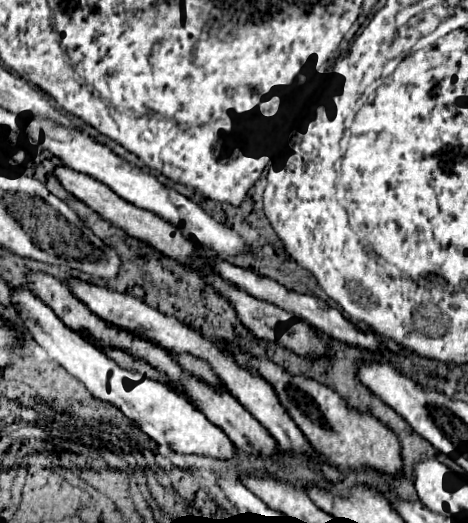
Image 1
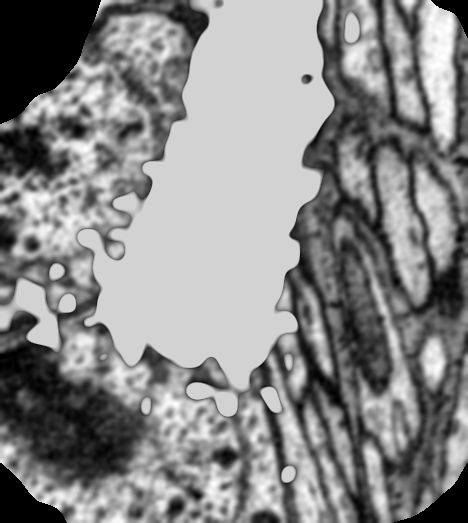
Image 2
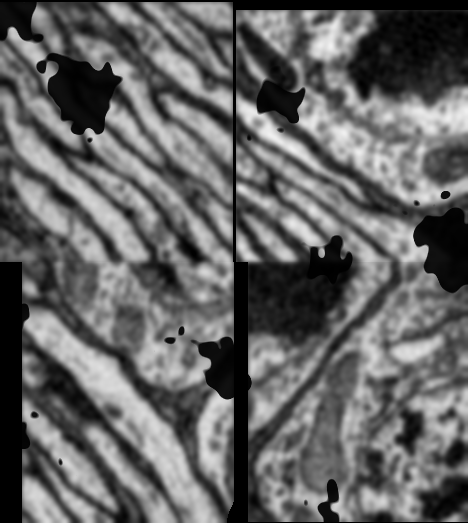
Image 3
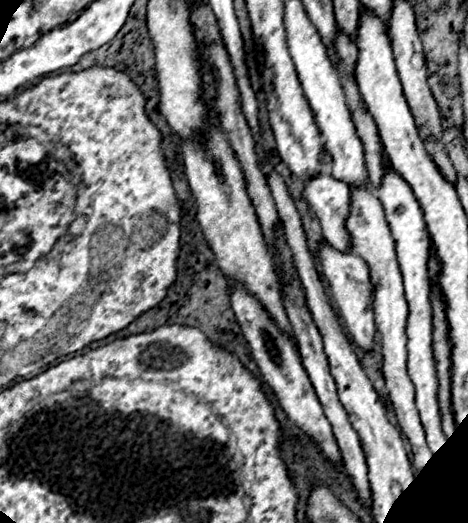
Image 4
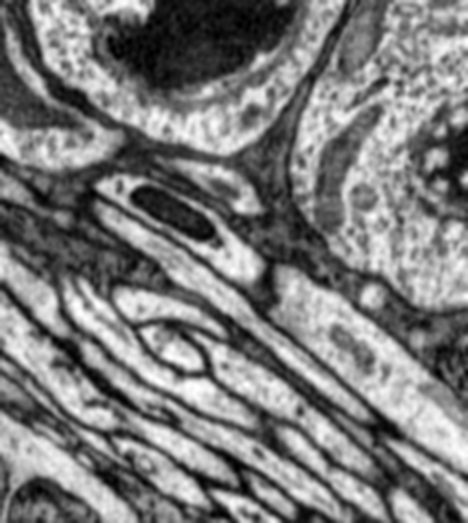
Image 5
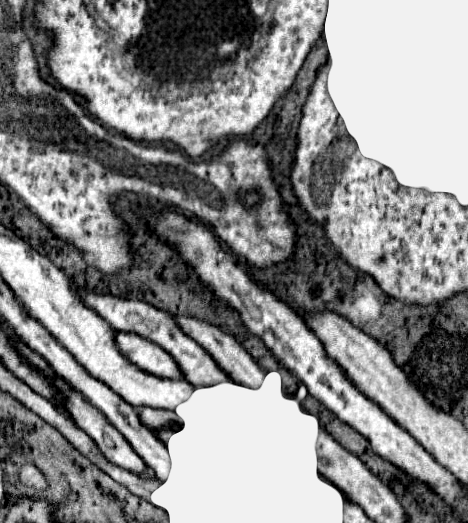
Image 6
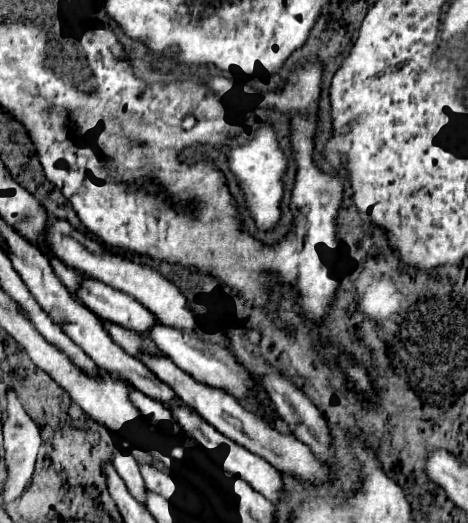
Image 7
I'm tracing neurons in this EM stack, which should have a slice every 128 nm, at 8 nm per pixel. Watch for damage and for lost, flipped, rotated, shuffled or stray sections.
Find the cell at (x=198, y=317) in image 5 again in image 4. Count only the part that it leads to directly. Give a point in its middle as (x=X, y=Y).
(x=349, y=276)

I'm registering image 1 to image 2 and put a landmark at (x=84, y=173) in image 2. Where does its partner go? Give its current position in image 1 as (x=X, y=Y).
(x=418, y=175)

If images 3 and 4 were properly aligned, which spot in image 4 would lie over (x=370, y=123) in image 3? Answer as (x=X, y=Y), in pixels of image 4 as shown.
(x=232, y=420)

